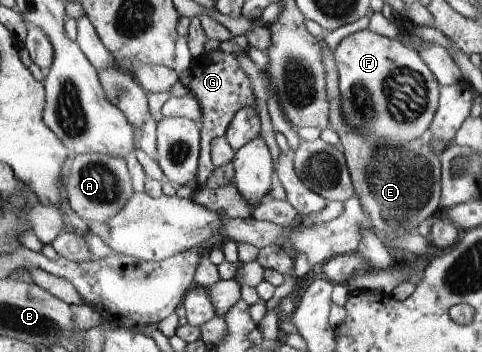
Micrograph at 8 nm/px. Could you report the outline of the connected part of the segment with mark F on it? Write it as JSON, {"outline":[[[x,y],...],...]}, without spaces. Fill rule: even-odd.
{"outline":[[[364,29],[344,37],[334,51],[338,65],[342,109],[348,125],[362,133],[369,142],[406,144],[415,141],[429,129],[434,120],[439,100],[439,85],[428,67],[420,60],[416,50],[404,47],[400,42],[381,37]]]}

